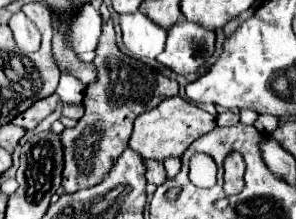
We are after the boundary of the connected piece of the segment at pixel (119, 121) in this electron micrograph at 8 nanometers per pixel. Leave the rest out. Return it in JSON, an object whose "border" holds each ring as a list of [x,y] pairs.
{"border":[[[102,20],[102,34],[96,48],[96,80],[86,86],[84,106],[86,112],[74,128],[66,128],[60,134],[64,148],[62,186],[66,194],[74,194],[84,188],[96,186],[110,172],[120,154],[128,148],[132,122],[142,112],[156,108],[162,100],[178,94],[178,82],[162,76],[152,66],[146,66],[126,54],[122,54],[114,40],[116,32],[112,20]]]}

